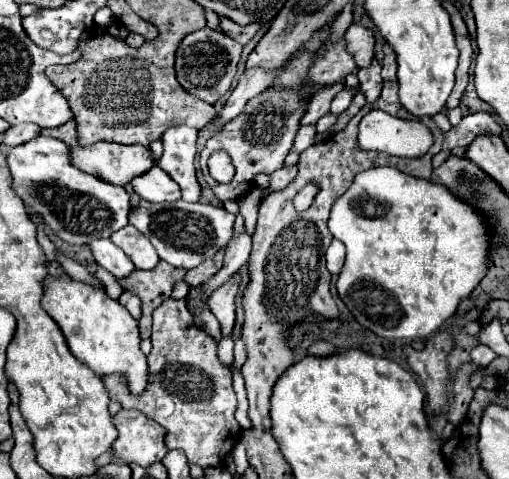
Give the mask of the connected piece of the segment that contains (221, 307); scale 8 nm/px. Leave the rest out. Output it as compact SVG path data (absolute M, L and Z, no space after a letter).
M236 273L230 281L226 281L220 289L216 289L210 295L210 307L220 321L222 335L230 335L234 327L234 297L238 291L238 283L240 283L240 277Z

